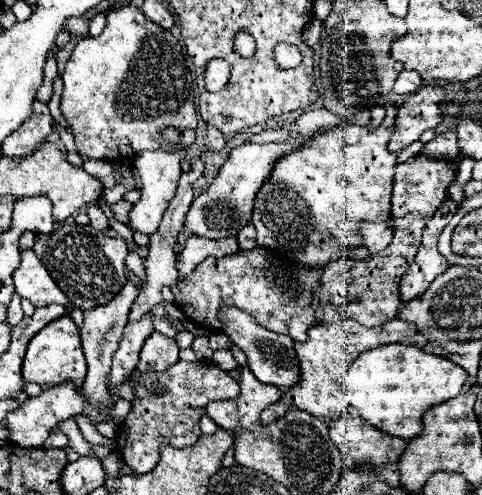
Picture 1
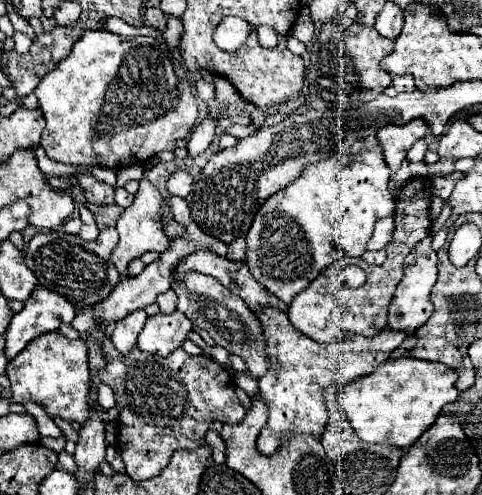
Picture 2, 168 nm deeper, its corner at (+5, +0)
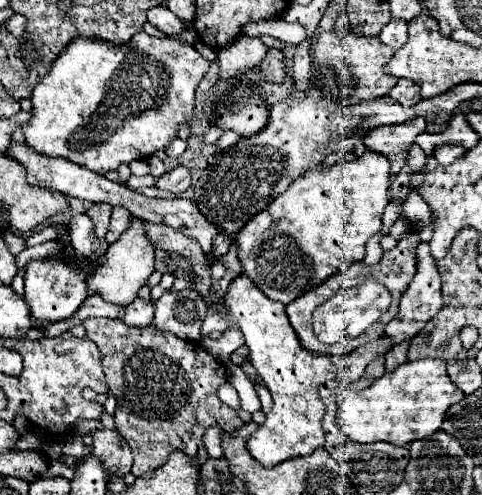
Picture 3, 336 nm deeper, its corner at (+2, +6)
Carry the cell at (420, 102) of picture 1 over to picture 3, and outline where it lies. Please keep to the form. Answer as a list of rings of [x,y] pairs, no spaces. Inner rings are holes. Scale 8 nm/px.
[[[416,117],[400,125],[376,127],[366,135],[364,143],[370,151],[384,153],[390,159],[392,175],[396,175],[406,165],[406,157],[410,147],[414,145],[416,135],[424,131],[426,131],[426,121],[422,117]]]

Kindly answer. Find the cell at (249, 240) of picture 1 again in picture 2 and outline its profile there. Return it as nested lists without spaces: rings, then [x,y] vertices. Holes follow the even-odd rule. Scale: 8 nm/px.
[[[235,239],[229,245],[229,251],[225,255],[229,261],[245,261],[245,239]]]

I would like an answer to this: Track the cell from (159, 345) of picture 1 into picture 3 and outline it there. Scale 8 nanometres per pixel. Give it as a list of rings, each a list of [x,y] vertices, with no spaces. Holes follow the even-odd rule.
[[[184,289],[184,291],[166,291],[156,303],[154,303],[154,327],[158,331],[168,331],[174,333],[180,339],[186,341],[200,341],[200,327],[202,321],[206,319],[206,305],[202,301],[202,297],[198,297],[198,293],[192,293],[192,289]]]

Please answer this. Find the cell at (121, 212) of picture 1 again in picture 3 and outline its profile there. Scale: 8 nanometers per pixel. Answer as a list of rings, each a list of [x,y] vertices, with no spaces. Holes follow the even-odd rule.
[[[94,203],[88,211],[90,219],[94,221],[96,225],[96,235],[102,239],[106,235],[106,229],[108,229],[108,223],[110,223],[110,215],[112,215],[112,207],[106,205],[106,203]]]

